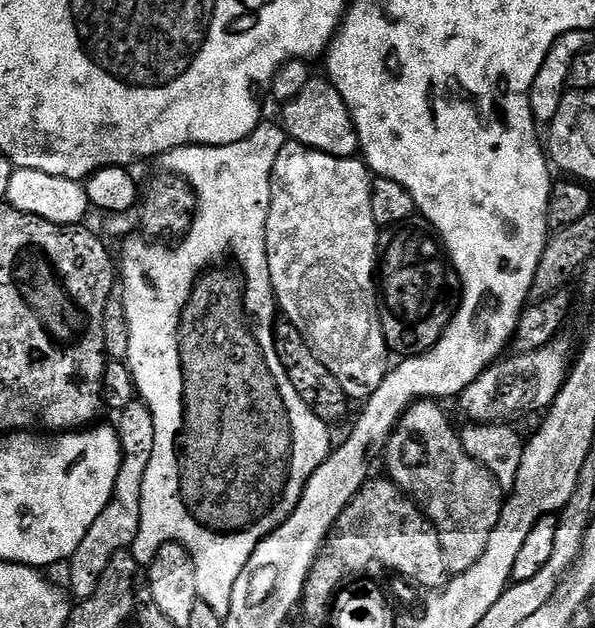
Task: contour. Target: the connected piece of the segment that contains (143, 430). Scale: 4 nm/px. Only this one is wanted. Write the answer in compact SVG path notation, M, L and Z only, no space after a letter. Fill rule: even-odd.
M136 402L125 406L123 411L118 413L117 431L123 461L117 474L115 492L111 495L111 501L97 522L89 526L85 538L81 538L81 546L73 553L69 561L72 582L69 592L76 601L89 598L93 590L97 590L97 582L101 578L101 570L109 566L109 558L113 554L130 549L131 544L137 538L137 530L141 522L141 486L145 482L145 470L149 470L149 458L153 458L153 418L151 411L146 404ZM75 595L75 596L74 596Z

